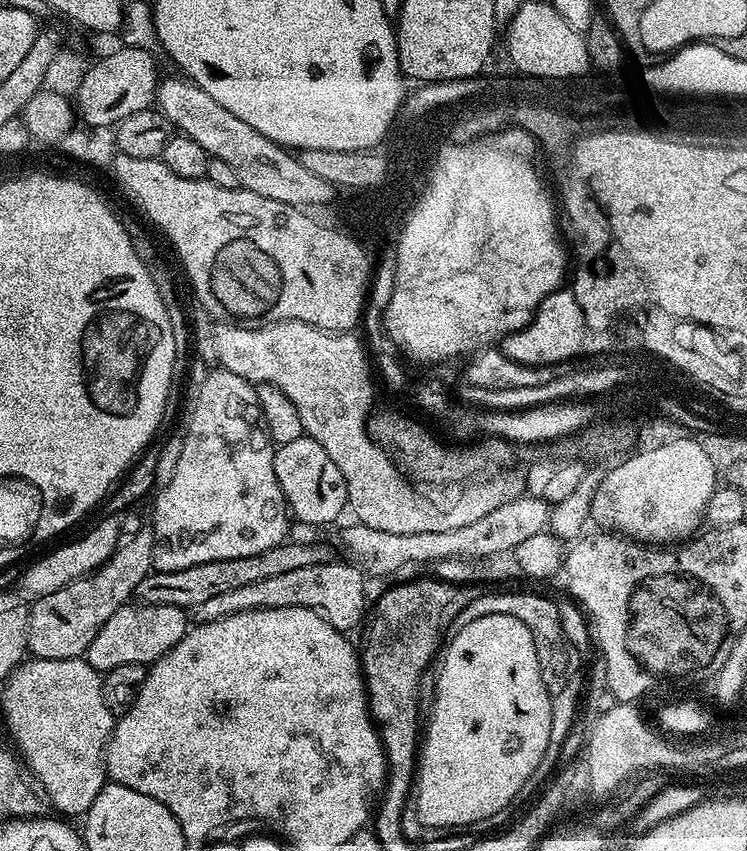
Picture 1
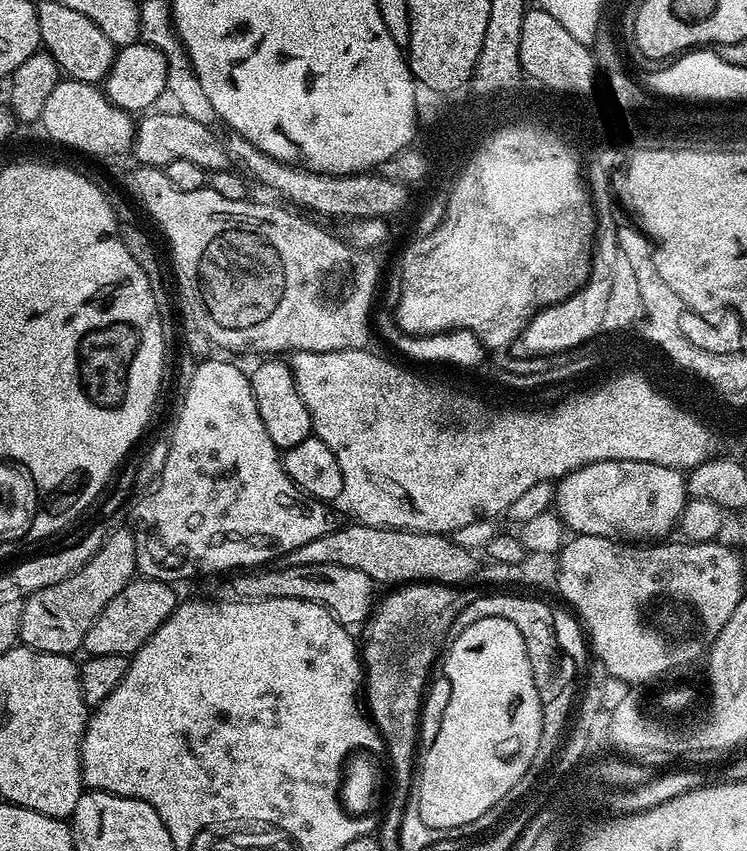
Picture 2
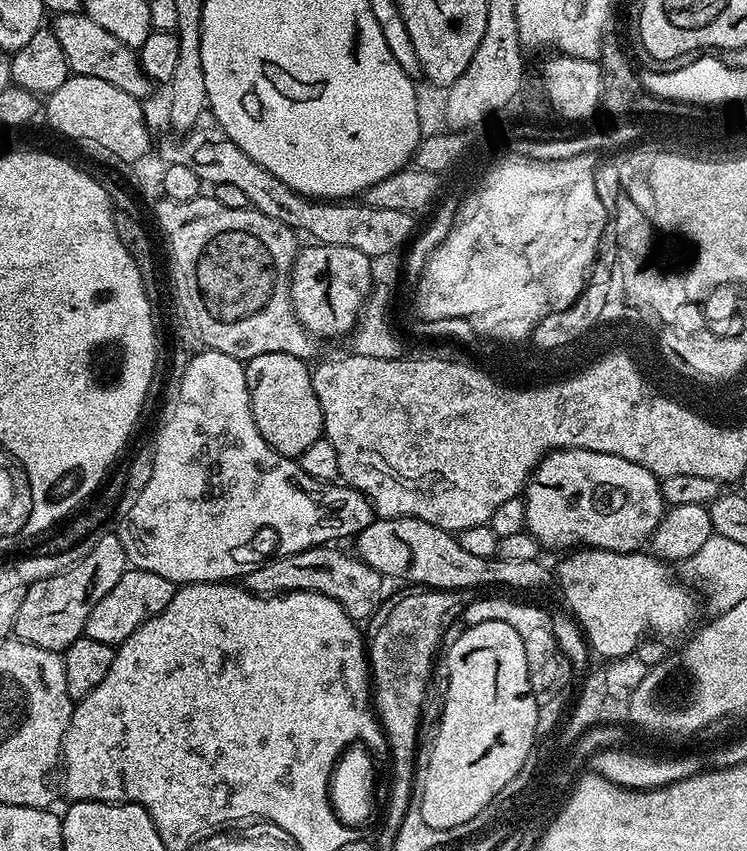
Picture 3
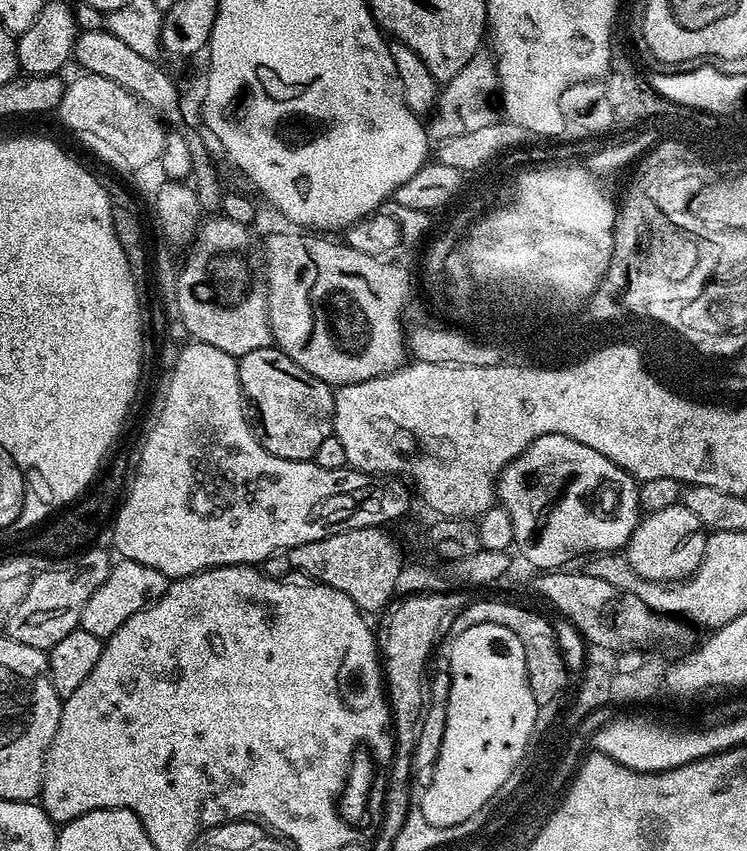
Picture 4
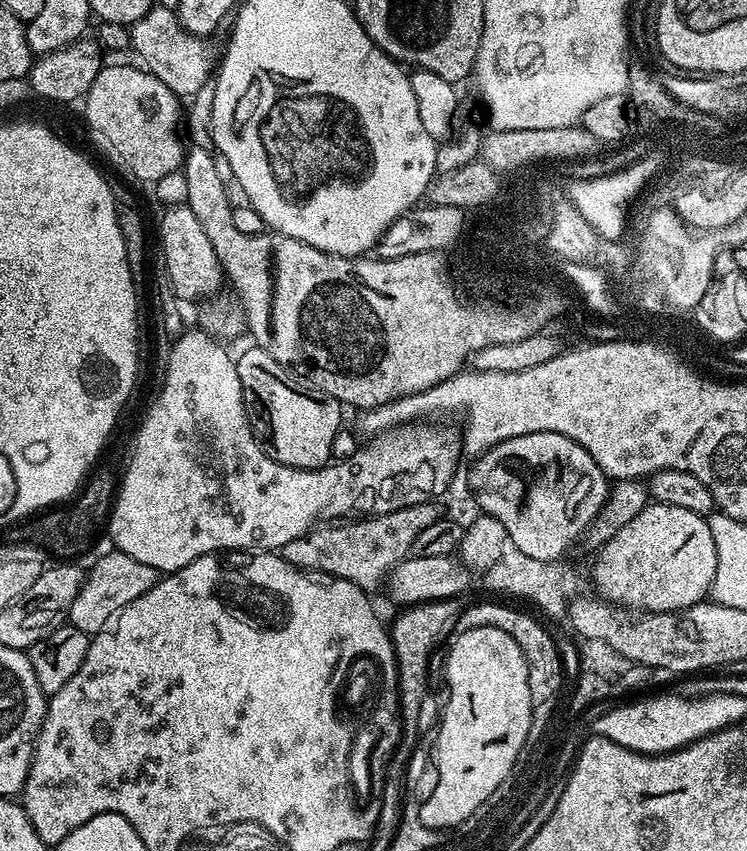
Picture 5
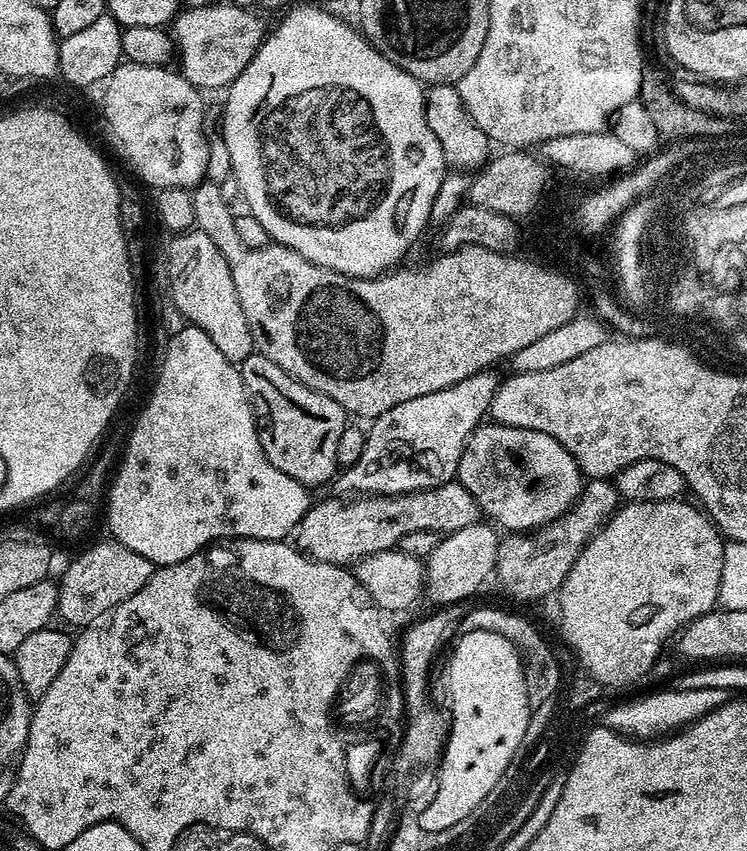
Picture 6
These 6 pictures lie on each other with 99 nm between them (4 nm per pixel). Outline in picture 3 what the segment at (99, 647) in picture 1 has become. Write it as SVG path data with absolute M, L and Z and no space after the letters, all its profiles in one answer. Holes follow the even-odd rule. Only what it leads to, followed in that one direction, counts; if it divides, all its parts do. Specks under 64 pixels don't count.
M129 567L127 572L118 578L118 583L114 585L114 590L102 598L90 610L90 618L86 618L84 635L94 638L94 642L106 642L110 645L122 643L142 622L146 622L152 616L156 616L166 606L170 606L170 598L174 598L177 585L171 584L162 574L154 574L150 570Z

